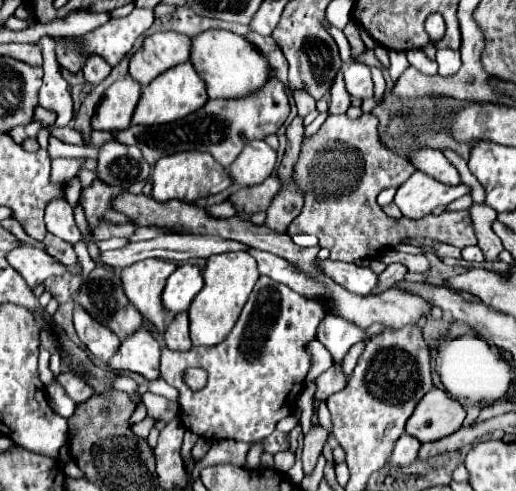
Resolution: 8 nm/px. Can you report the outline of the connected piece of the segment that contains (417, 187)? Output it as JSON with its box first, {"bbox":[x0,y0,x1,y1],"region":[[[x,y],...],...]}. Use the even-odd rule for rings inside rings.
{"bbox":[395,171,471,219],"region":[[[415,171],[399,189],[395,195],[395,203],[401,209],[405,217],[421,219],[429,215],[439,205],[449,205],[451,201],[463,197],[465,193],[471,193],[471,187],[457,185],[449,187],[443,183],[437,183],[433,177],[429,177],[423,171]]]}

